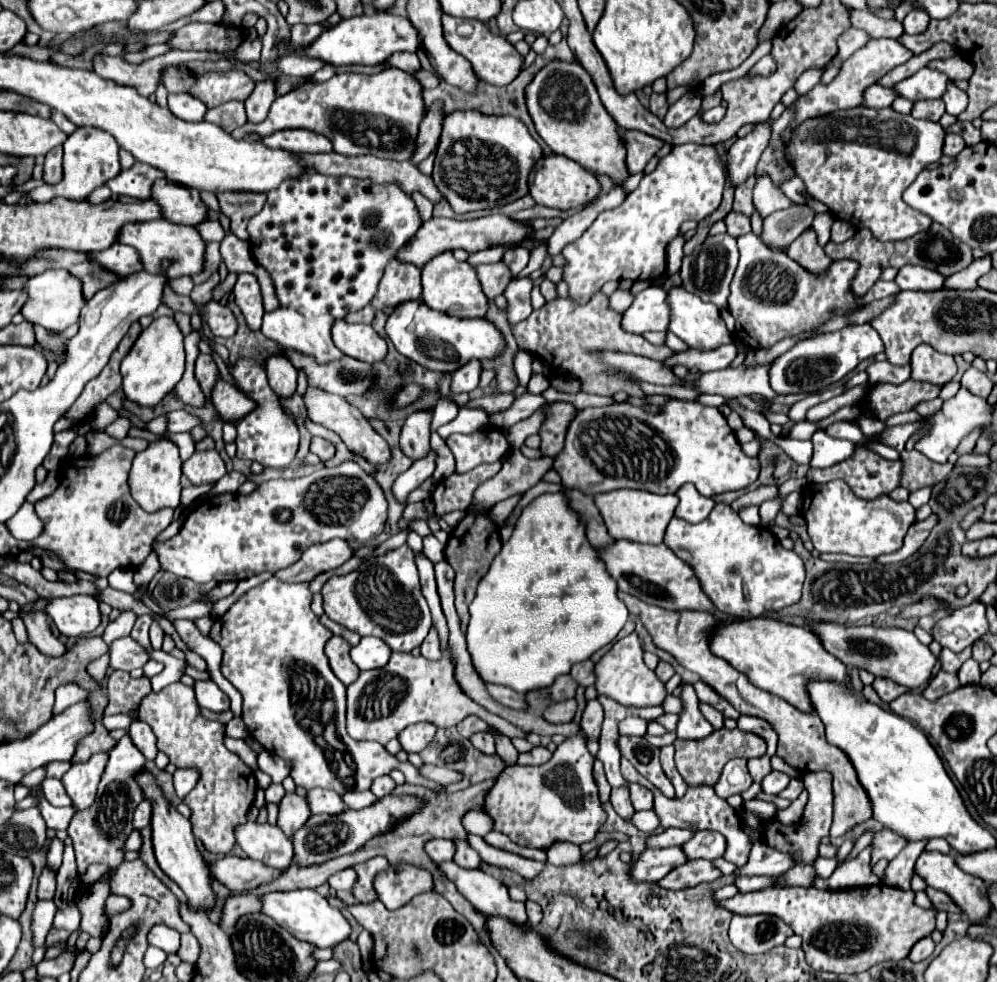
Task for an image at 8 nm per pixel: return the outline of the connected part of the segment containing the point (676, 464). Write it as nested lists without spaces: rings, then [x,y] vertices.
[[[668,400],[660,406],[660,412],[652,414],[628,402],[612,402],[602,408],[582,408],[574,414],[564,448],[556,454],[552,468],[560,474],[562,486],[588,496],[618,488],[674,494],[686,482],[692,482],[702,496],[714,496],[744,490],[756,482],[760,460],[742,454],[734,430],[714,406]]]

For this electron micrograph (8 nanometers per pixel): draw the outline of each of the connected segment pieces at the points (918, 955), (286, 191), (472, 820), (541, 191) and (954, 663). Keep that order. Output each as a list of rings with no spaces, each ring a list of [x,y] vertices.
[[[926,938],[926,940],[918,940],[918,944],[914,944],[914,948],[910,950],[908,958],[910,958],[912,962],[922,962],[922,960],[926,960],[932,952],[934,952],[934,942],[932,942],[932,938]]]
[[[304,172],[300,178],[288,178],[274,192],[268,192],[268,200],[266,200],[262,212],[258,212],[258,216],[254,216],[254,220],[250,220],[250,248],[252,248],[252,254],[258,260],[258,264],[262,264],[270,272],[280,304],[290,304],[292,308],[302,312],[302,316],[332,314],[334,318],[344,318],[348,312],[356,312],[370,304],[386,264],[396,256],[398,248],[402,248],[402,244],[406,244],[406,240],[410,240],[416,234],[416,230],[420,226],[422,226],[422,218],[420,218],[420,212],[418,212],[414,200],[406,192],[402,192],[396,184],[374,184],[368,178],[358,180],[352,176],[324,176],[318,172]]]
[[[472,810],[472,812],[468,812],[468,816],[462,818],[462,824],[464,824],[464,828],[466,828],[468,834],[484,836],[486,830],[492,830],[490,816],[486,816],[486,812],[482,812],[482,810]]]
[[[558,154],[542,156],[536,162],[536,170],[530,180],[530,196],[534,198],[534,202],[542,204],[542,206],[558,208],[558,210],[584,206],[590,200],[594,200],[598,196],[598,192],[600,192],[600,184],[592,172],[584,170],[580,164],[574,164],[574,160],[558,156]]]
[[[944,648],[944,650],[942,650],[942,670],[956,674],[956,672],[960,670],[960,666],[962,666],[968,658],[970,658],[970,648],[966,648],[966,650],[960,652],[960,654],[954,654],[954,652],[950,652],[950,650]]]

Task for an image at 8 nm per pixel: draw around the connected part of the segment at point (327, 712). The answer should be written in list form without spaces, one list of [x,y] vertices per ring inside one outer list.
[[[274,576],[248,590],[224,616],[214,620],[208,636],[222,648],[220,670],[224,678],[242,694],[242,720],[248,726],[250,738],[260,742],[268,752],[294,762],[290,776],[298,788],[330,788],[338,794],[368,790],[376,776],[390,774],[404,764],[388,754],[382,744],[358,742],[348,736],[344,724],[346,686],[334,676],[324,654],[324,644],[332,638],[332,632],[320,624],[318,616],[310,610],[310,604],[310,582],[288,584]]]

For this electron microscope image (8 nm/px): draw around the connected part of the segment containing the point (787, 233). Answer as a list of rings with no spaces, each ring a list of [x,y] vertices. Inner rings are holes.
[[[792,204],[786,210],[778,210],[764,218],[762,240],[774,246],[786,248],[798,234],[812,226],[816,212],[808,204]]]

